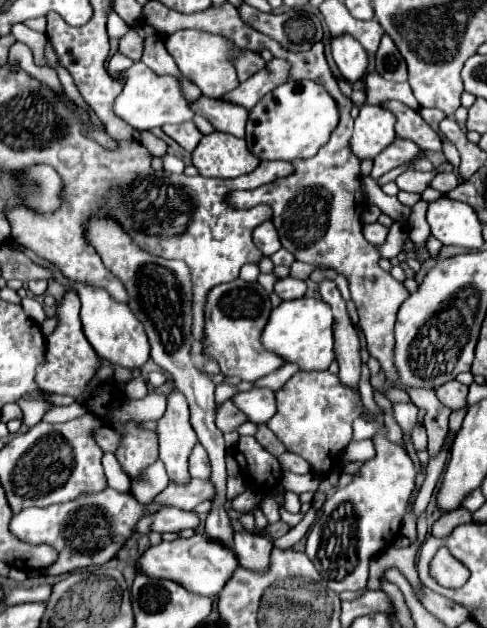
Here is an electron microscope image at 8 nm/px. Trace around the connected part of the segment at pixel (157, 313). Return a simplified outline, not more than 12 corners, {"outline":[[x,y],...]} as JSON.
{"outline":[[112,220],[86,224],[150,338],[190,404],[214,486],[204,534],[234,550],[214,384],[190,360],[184,262],[138,250]]}

